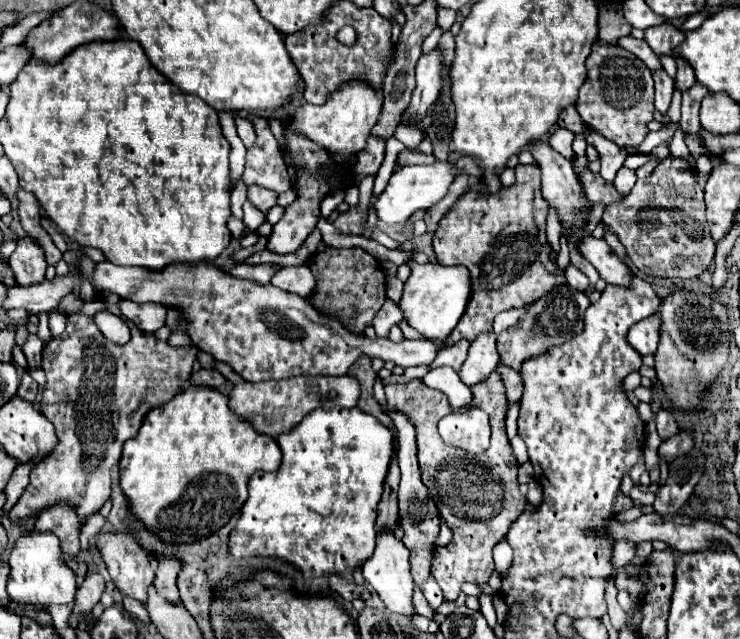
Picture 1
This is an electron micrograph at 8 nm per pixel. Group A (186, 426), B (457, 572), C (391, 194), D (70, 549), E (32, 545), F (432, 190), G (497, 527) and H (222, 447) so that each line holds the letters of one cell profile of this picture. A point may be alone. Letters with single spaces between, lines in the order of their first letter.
A H
B G
C F
D
E

